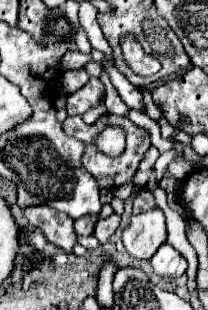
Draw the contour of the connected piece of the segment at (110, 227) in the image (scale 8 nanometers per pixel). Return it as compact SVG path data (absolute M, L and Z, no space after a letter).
M110 214L108 218L100 218L94 230L94 236L100 240L100 244L104 244L120 226L120 216L118 214Z

